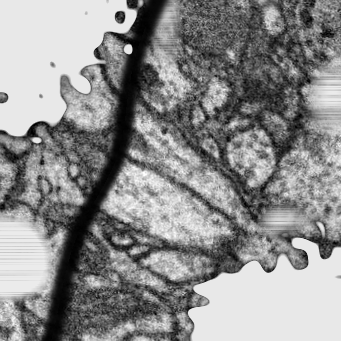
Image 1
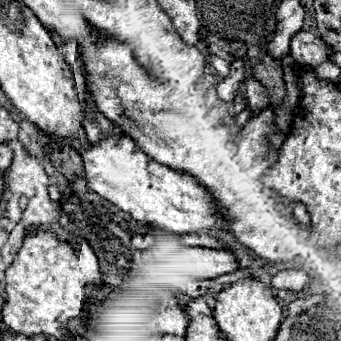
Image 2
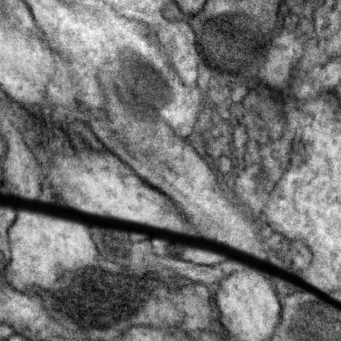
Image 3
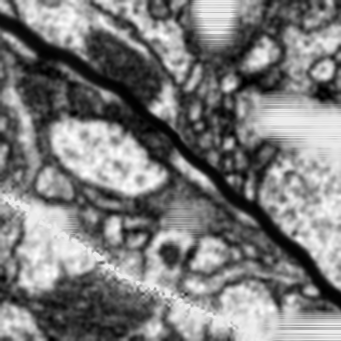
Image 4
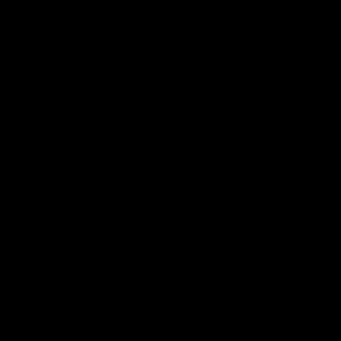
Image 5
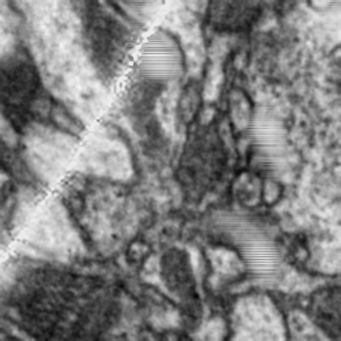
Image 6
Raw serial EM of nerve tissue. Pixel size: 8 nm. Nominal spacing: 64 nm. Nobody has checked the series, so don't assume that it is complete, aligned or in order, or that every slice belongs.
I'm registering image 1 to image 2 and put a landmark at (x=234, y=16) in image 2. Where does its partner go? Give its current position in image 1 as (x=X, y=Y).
(x=211, y=29)

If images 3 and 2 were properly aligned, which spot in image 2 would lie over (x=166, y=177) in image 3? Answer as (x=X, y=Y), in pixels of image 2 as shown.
(x=176, y=155)

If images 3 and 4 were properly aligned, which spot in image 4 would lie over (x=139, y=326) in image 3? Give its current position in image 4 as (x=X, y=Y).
(x=147, y=339)

